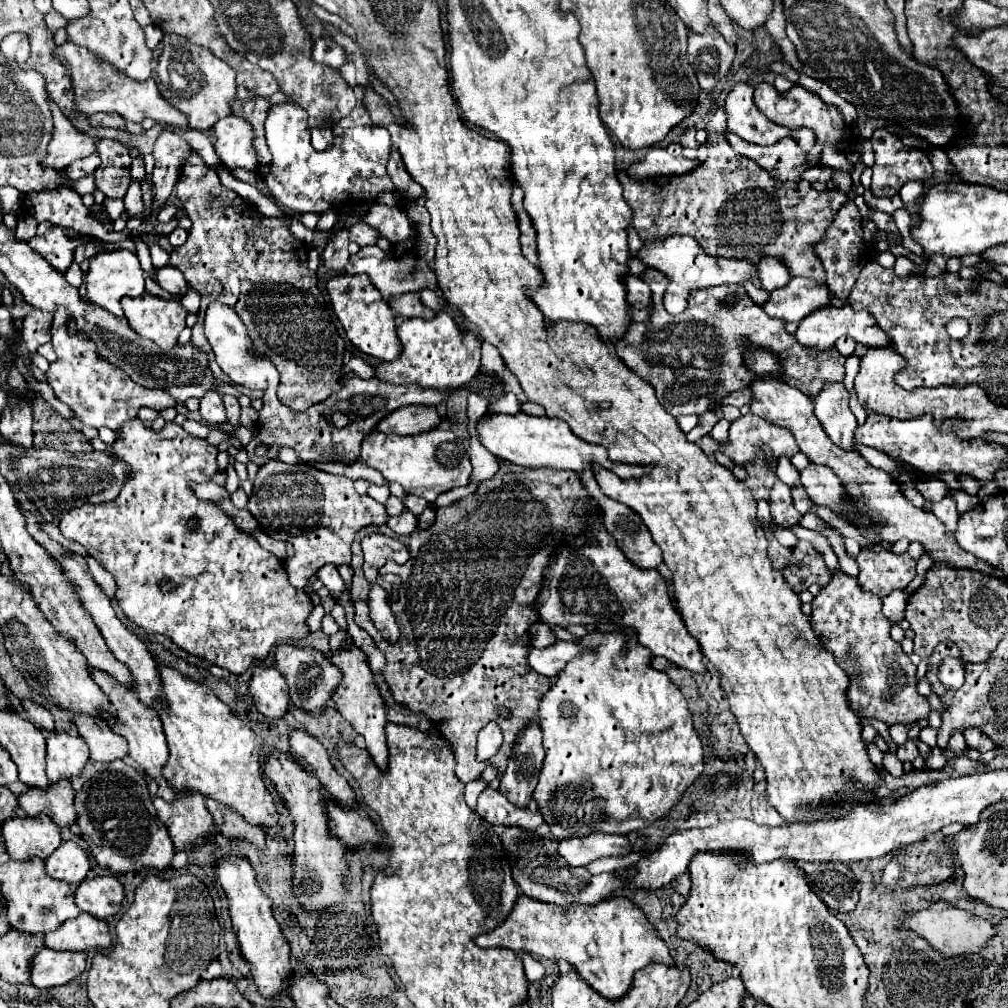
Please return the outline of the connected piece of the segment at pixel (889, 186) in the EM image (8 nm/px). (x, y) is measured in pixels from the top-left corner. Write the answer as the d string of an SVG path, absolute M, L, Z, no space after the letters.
M877 131L877 133L873 133L871 143L875 147L875 163L872 167L873 175L870 190L875 196L893 197L911 179L931 181L931 177L933 177L933 165L931 165L931 161L927 159L927 155L923 151L905 147L901 143L901 139L897 135L891 135L889 131Z

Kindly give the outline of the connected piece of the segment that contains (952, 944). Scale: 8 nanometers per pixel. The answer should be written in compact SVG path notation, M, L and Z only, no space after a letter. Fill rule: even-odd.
M937 901L933 909L923 909L917 913L911 913L901 923L901 929L915 931L919 937L923 937L935 951L943 953L943 957L963 957L963 955L975 955L981 953L987 943L999 933L989 921L983 921L967 911L961 911L947 901ZM941 905L941 907L939 907Z

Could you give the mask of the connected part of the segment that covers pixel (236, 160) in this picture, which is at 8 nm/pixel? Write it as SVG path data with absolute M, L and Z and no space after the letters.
M237 115L223 117L211 127L213 145L217 151L217 157L227 165L229 169L257 169L255 161L255 149L253 149L253 133L251 125L247 121L239 119Z

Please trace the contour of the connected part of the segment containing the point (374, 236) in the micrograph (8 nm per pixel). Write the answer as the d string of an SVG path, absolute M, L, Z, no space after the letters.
M363 221L351 225L351 229L349 229L349 241L355 241L355 243L361 245L361 247L365 247L365 245L375 245L379 237L381 237L379 231L371 229L371 227L369 227L367 223L363 223Z

